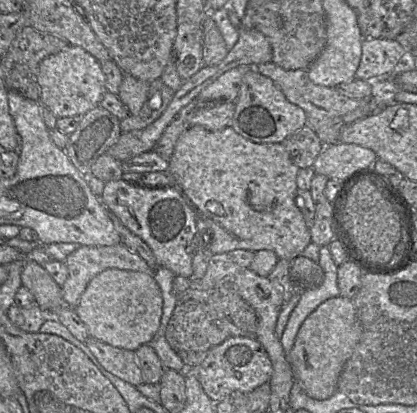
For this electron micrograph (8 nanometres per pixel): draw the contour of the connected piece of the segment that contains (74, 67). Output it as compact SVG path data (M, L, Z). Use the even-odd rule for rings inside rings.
M68 45L62 51L45 57L39 64L40 103L57 117L83 116L100 105L107 92L101 63L83 48Z

